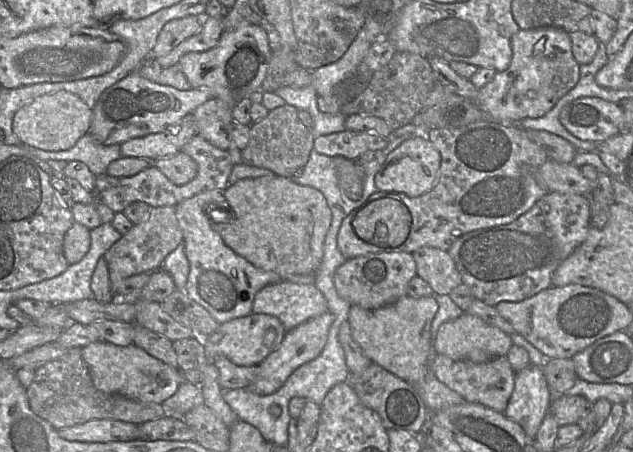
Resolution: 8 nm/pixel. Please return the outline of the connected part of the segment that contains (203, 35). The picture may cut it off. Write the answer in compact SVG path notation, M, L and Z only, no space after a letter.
M204 16L201 30L182 41L165 56L156 58L161 67L168 68L178 64L180 58L189 52L204 52L215 47L223 31L224 18Z

